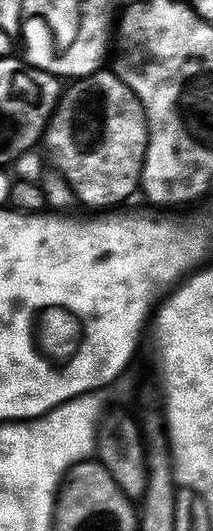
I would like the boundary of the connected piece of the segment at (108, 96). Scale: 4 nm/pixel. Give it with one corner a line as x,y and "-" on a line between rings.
100,69
98,74
72,81
68,86
71,87
62,91
45,135
45,146
51,149
51,158
55,161
52,162
54,169
63,173
80,203
103,206
99,208
120,207
117,205
133,197
135,190
137,194
143,180
149,144
147,113
137,95
123,83
122,77
110,69

